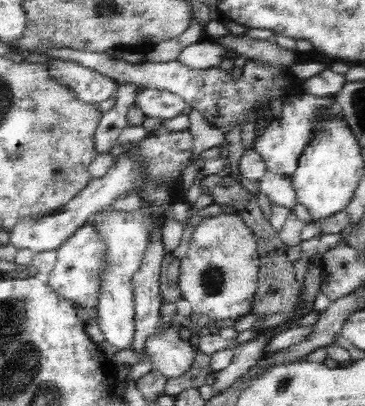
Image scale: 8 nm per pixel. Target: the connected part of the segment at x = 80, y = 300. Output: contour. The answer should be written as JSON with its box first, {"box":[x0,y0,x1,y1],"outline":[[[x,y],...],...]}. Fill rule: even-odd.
{"box":[46,224,107,307],"outline":[[[96,224],[81,225],[59,248],[53,270],[46,277],[48,285],[59,296],[70,300],[76,307],[95,307],[100,298],[100,276],[107,266],[107,240]]]}

